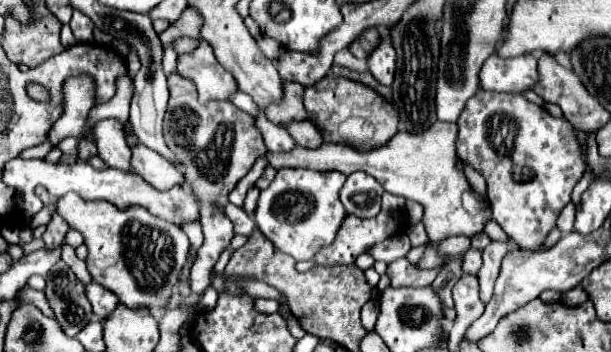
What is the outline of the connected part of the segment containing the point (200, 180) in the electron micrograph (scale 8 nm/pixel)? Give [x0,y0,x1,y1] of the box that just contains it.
[162,71,266,297]

